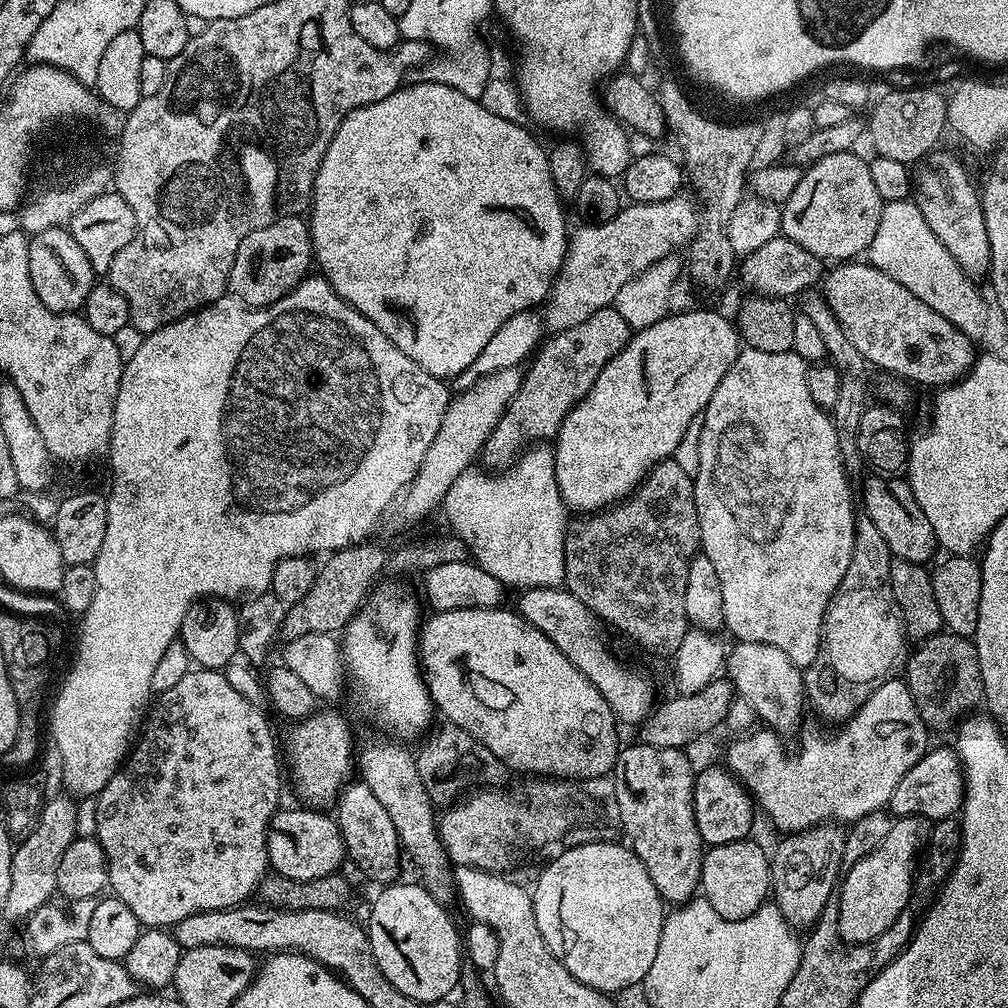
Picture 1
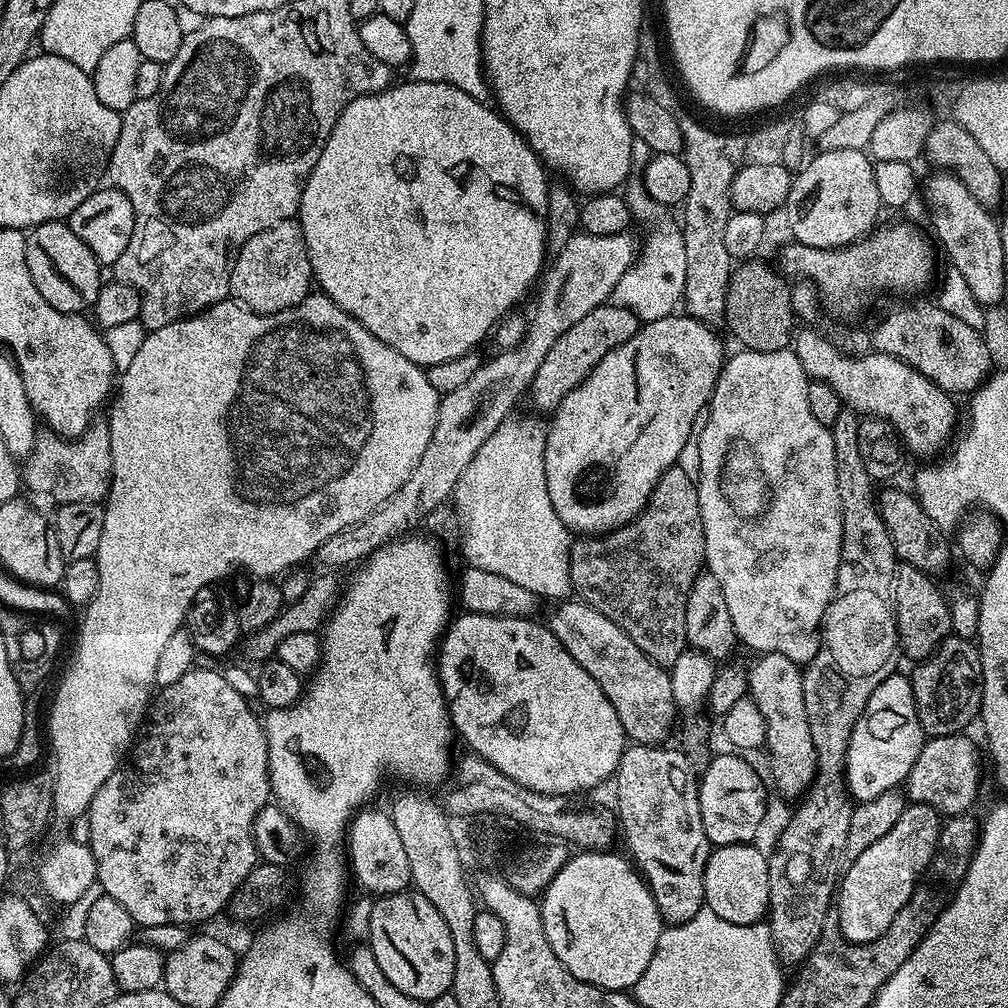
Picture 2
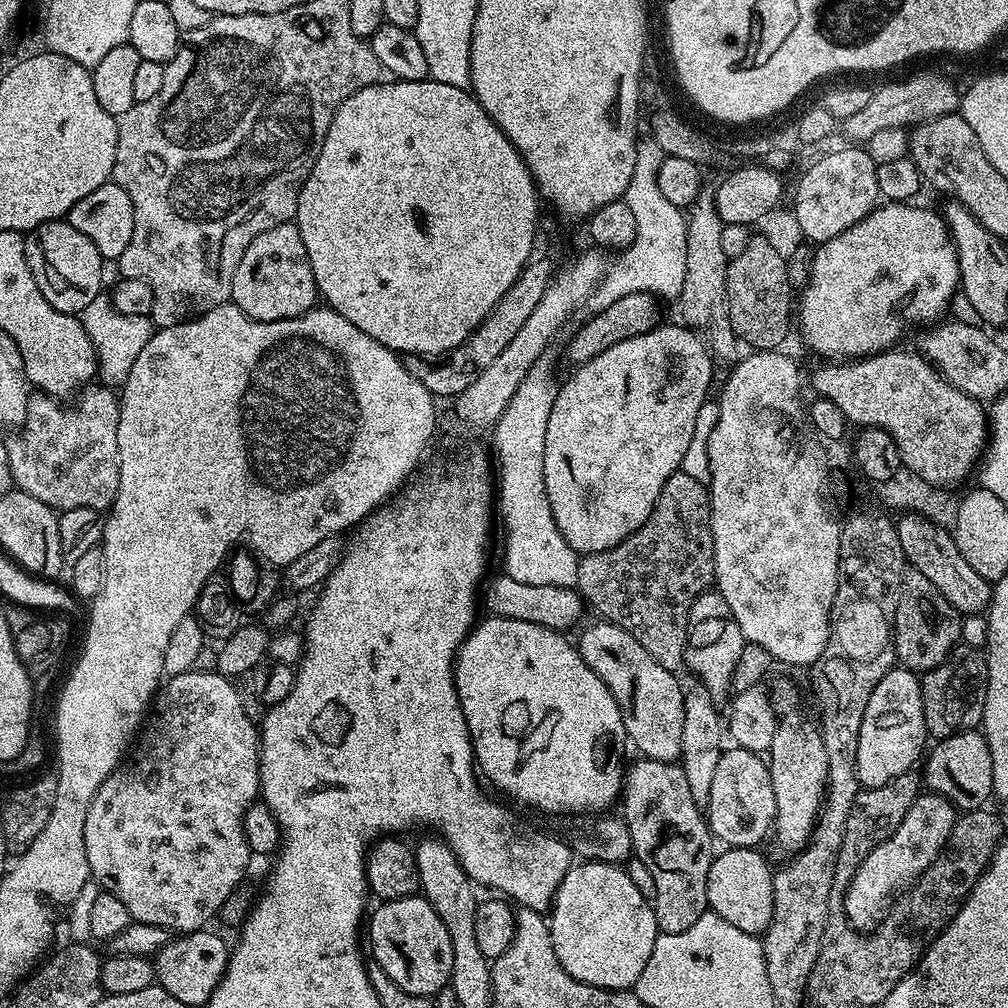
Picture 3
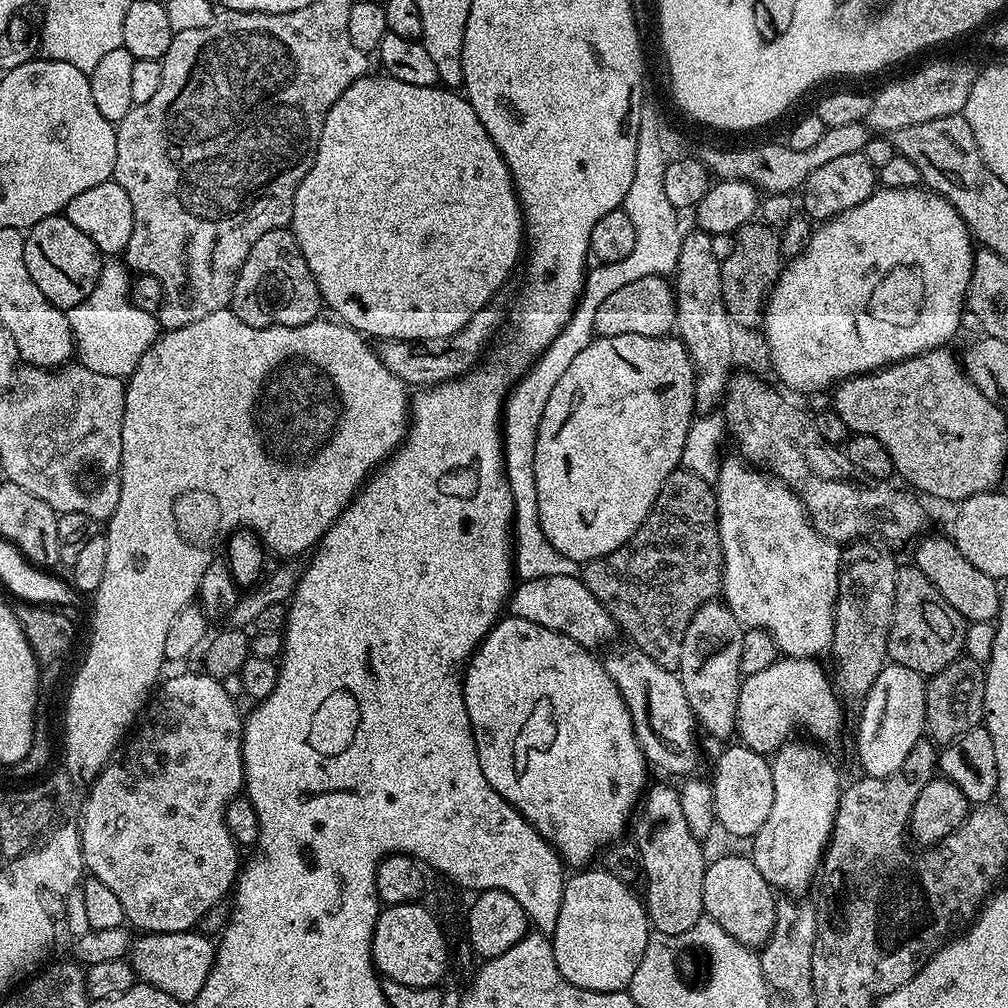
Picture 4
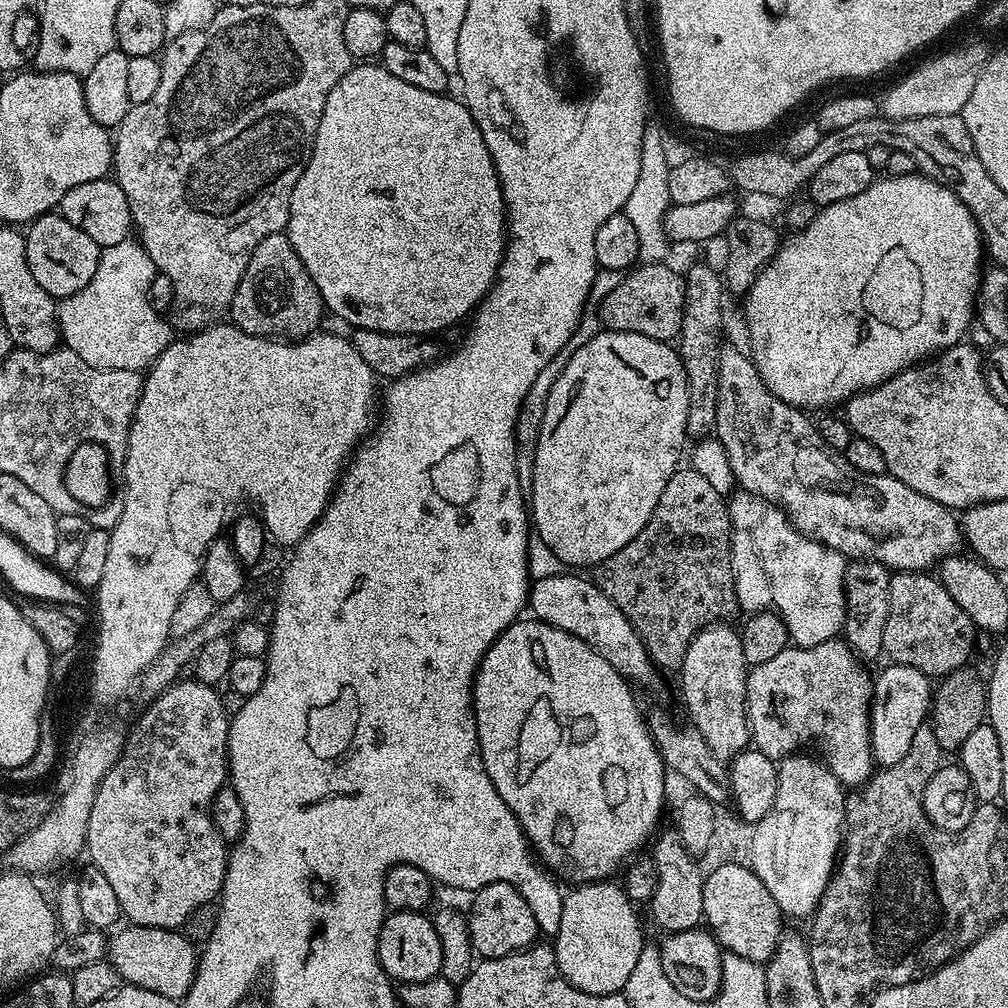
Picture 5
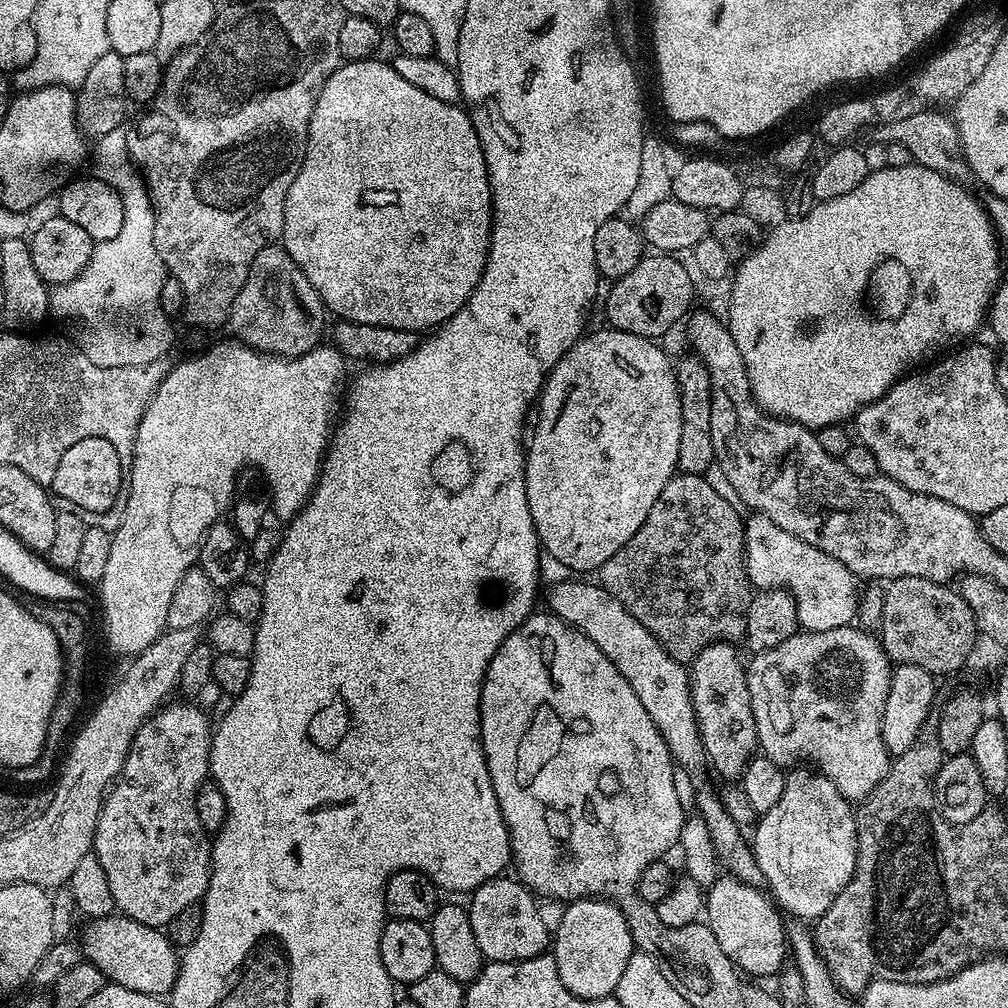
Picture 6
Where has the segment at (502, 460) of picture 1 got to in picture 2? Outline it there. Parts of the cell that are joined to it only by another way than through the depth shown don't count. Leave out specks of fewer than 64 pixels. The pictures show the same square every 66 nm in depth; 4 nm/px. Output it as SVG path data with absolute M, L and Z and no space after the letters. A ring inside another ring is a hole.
M611 302L591 310L590 314L579 319L570 330L566 330L558 338L543 359L538 374L532 379L530 400L532 396L533 406L551 413L562 402L562 398L566 398L570 390L577 388L591 374L594 366L598 366L598 362L602 362L602 358L610 354L610 350L622 346L622 342L630 342L630 338L634 338L634 334L639 332L641 327L641 320L633 312L625 308L617 308Z

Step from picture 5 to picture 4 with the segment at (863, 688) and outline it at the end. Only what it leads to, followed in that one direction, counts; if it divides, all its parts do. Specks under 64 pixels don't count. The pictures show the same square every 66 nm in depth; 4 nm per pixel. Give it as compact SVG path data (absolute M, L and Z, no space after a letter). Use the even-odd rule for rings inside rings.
M784 656L776 659L766 670L744 676L738 694L738 714L736 715L736 732L739 743L745 748L765 754L775 754L783 744L789 743L795 728L805 728L811 739L836 740L844 728L844 708L841 697L830 679L830 672L820 665L819 659L810 656Z

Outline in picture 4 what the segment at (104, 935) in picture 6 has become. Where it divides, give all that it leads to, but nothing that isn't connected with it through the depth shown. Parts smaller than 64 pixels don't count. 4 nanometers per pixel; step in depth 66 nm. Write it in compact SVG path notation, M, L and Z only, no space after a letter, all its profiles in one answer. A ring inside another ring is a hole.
M199 930L190 932L149 932L133 943L130 963L143 983L154 986L170 998L191 1005L206 986L206 978L216 961L216 944Z

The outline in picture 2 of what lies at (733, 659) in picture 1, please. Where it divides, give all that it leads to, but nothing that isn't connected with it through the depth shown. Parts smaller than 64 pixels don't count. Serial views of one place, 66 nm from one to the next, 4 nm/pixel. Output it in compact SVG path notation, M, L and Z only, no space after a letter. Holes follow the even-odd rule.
M766 652L755 657L756 661L747 669L747 695L758 706L766 722L766 753L772 759L772 776L780 783L780 788L788 796L807 793L813 780L816 779L816 751L814 738L810 738L810 722L806 718L806 698L802 690L804 673L801 665L795 664L786 654Z

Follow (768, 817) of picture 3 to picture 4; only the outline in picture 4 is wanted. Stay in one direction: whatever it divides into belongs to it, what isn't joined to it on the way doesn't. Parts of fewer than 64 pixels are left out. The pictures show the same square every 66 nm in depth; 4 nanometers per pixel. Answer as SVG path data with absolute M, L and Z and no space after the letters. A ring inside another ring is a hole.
M733 743L733 748L728 748L716 760L716 769L710 775L712 793L714 794L714 806L716 807L716 822L722 829L725 828L732 836L755 837L758 830L770 818L770 810L774 810L774 774L769 757L763 752L755 752L745 748L743 744Z

